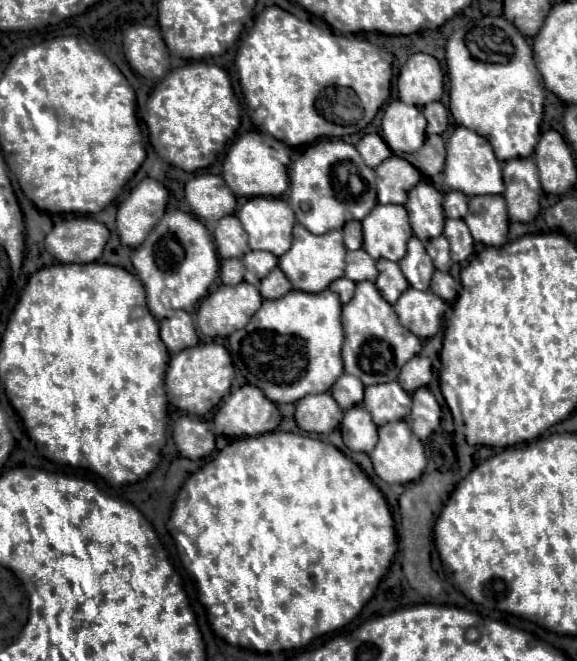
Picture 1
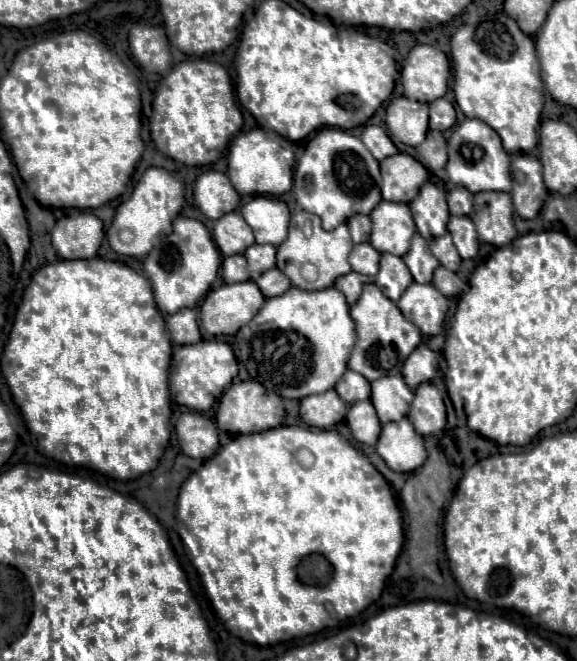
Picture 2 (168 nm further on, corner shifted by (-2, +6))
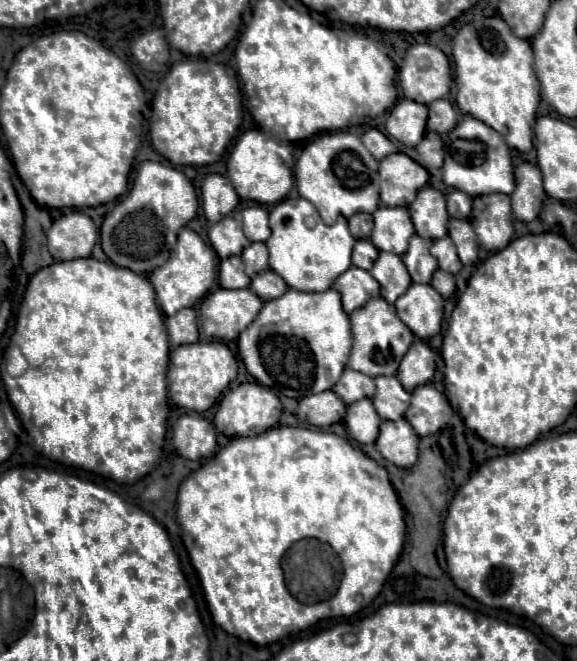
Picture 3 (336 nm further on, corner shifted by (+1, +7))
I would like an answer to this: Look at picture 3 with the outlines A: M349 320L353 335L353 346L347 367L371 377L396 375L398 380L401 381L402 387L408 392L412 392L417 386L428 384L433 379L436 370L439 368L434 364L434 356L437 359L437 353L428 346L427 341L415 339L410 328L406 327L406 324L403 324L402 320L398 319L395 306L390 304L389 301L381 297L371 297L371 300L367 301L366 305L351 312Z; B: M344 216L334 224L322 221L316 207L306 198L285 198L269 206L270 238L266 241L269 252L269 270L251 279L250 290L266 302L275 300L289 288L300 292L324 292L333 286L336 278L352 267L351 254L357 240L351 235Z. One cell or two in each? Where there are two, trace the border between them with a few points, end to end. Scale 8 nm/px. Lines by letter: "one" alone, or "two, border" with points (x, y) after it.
A: two, border (414, 338), (409, 348), (401, 357), (396, 374)
B: two, border (269, 270), (275, 271), (289, 287)

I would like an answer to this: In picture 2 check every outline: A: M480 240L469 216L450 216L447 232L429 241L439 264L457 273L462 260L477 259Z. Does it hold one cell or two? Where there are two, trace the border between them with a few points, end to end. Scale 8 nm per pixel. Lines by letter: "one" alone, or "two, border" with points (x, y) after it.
A: two, border (447, 232), (450, 234), (454, 247), (462, 259)

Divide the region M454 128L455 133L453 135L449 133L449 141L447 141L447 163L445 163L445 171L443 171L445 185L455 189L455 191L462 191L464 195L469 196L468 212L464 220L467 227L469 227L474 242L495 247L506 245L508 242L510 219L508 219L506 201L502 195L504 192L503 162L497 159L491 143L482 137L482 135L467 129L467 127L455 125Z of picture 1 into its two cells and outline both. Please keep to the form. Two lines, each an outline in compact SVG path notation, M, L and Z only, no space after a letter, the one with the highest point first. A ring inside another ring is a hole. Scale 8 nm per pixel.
M455 125L455 133L448 135L447 163L445 163L445 185L462 191L464 195L498 195L504 192L504 180L502 161L497 159L494 148L482 135L467 129L467 127Z
M502 194L469 197L464 220L474 242L495 247L507 244L510 219Z

